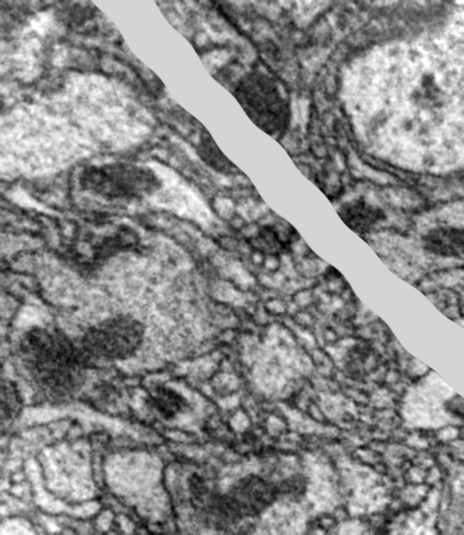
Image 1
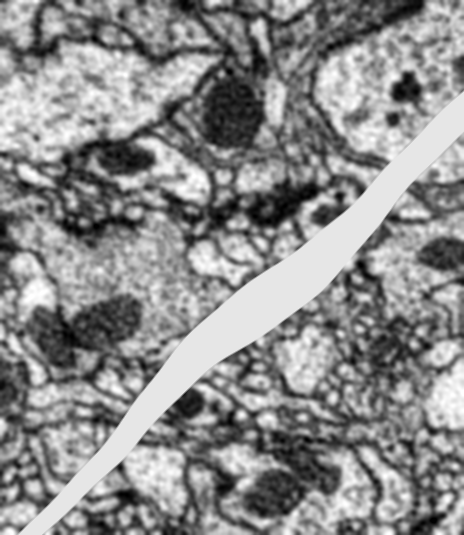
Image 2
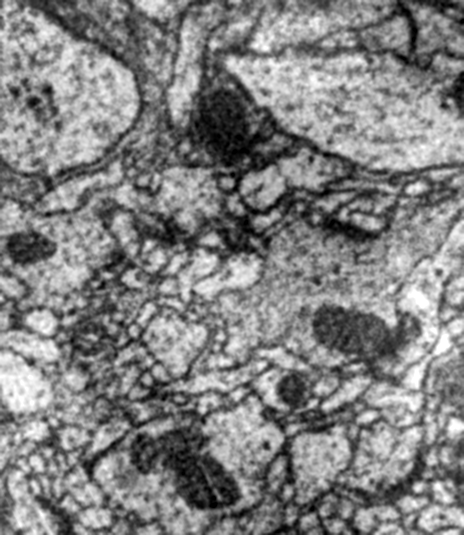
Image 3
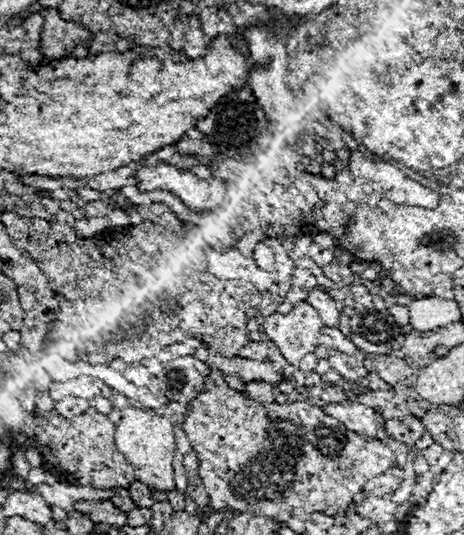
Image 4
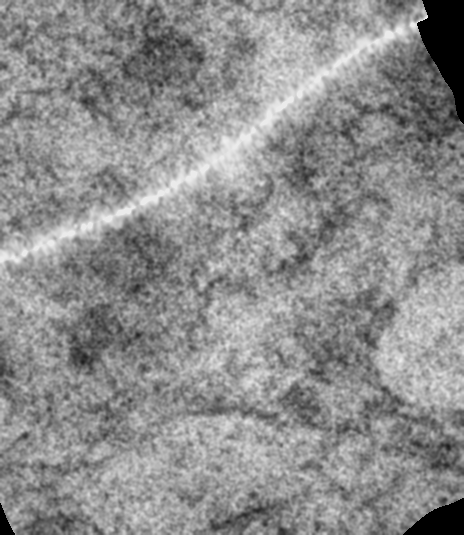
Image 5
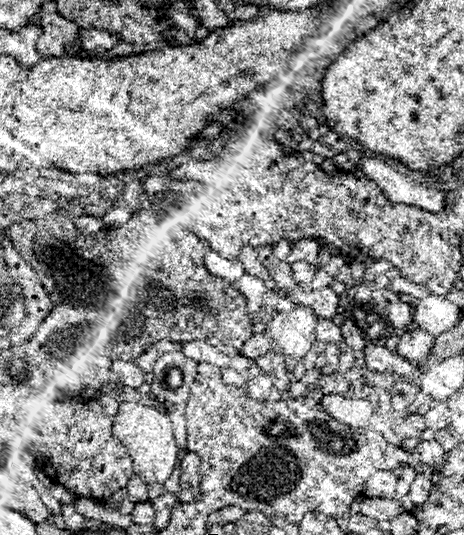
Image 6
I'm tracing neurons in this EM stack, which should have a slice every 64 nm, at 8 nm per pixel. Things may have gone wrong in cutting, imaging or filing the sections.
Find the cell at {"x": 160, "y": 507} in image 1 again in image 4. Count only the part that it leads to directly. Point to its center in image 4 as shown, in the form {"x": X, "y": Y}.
{"x": 147, "y": 440}

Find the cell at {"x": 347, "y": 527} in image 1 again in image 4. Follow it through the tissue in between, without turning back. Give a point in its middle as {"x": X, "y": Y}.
{"x": 379, "y": 511}

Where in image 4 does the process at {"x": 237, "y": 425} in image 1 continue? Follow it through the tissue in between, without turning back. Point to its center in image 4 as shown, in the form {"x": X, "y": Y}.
{"x": 258, "y": 391}

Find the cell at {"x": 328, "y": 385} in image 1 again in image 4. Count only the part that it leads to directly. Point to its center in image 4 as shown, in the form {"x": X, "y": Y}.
{"x": 333, "y": 338}

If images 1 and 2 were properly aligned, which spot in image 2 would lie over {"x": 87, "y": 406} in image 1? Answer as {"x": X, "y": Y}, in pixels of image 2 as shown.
{"x": 90, "y": 388}

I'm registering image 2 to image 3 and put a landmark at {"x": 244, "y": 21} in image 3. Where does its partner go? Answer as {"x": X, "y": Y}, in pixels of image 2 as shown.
{"x": 210, "y": 13}

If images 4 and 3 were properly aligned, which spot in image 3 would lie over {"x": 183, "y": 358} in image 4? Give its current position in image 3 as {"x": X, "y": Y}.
{"x": 286, "y": 365}

